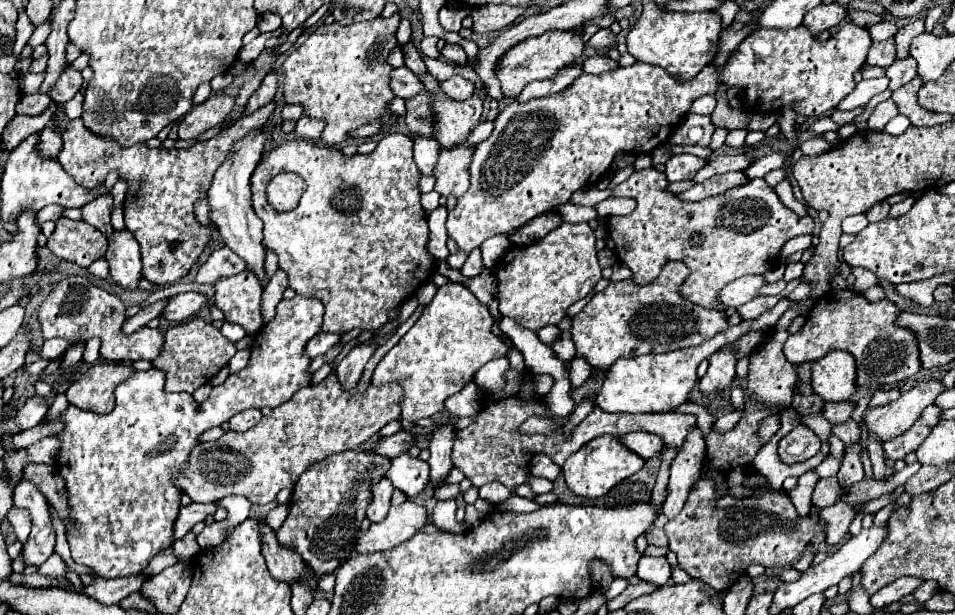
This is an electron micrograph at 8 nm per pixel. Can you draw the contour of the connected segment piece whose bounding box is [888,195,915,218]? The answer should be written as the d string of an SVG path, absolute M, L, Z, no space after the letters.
M909 195L904 201L891 206L888 217L897 218L904 215L911 209L914 203L915 198Z

